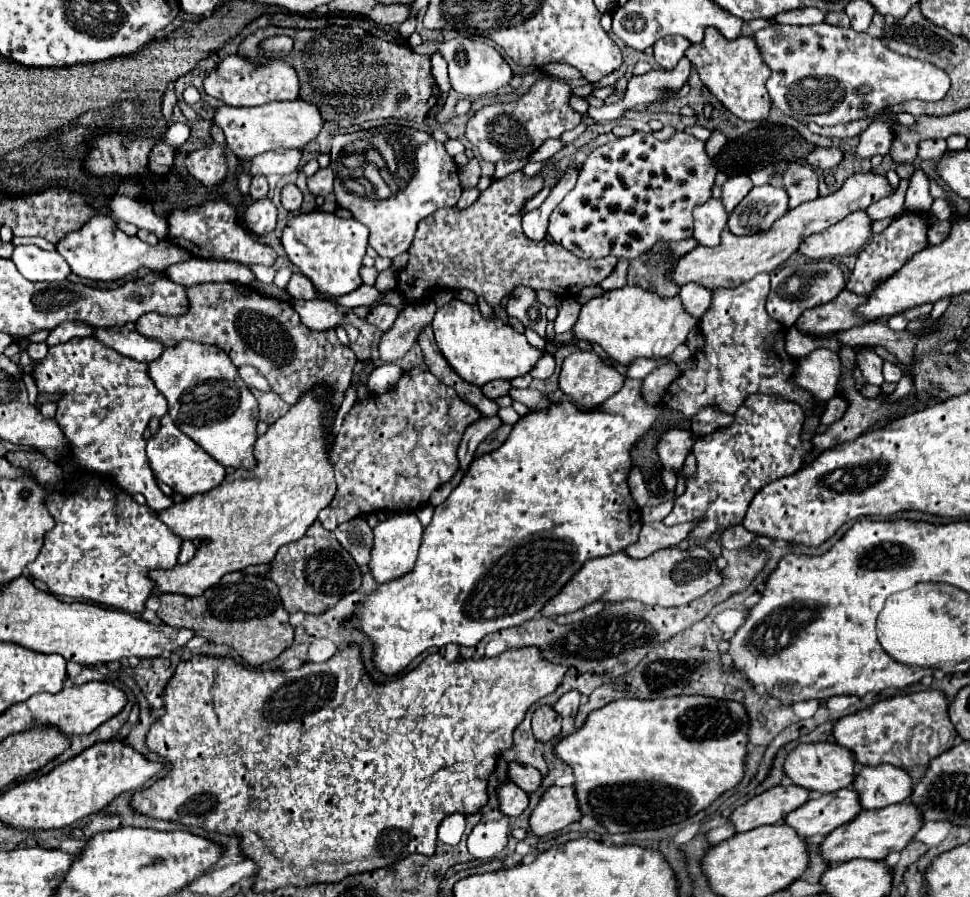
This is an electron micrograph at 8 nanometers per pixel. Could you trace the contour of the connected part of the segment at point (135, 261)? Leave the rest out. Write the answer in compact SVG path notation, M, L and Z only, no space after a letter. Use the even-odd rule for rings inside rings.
M93 216L85 222L85 226L77 232L69 232L63 240L57 242L57 252L69 262L71 270L89 280L113 282L121 280L129 274L135 274L139 268L149 268L153 272L163 272L171 264L179 264L189 260L189 252L181 252L179 248L169 248L169 240L161 240L157 246L149 246L141 242L137 236L127 236L109 216Z

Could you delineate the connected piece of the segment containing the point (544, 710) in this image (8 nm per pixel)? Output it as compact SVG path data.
M539 706L533 712L533 734L541 742L549 742L561 732L561 716L553 710L553 706Z

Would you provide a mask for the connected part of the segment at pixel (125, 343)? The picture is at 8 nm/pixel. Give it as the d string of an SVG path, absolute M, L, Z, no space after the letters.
M97 328L93 330L93 336L117 350L119 354L123 356L129 356L133 360L139 360L139 362L151 362L151 360L157 360L157 356L161 356L161 352L165 350L165 346L161 346L159 342L153 342L145 336L139 336L137 332L131 332L127 328Z

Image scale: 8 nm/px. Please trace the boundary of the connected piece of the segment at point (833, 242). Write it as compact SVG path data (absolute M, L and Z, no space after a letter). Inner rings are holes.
M853 212L845 220L829 226L827 230L813 234L801 242L799 254L819 260L827 256L857 254L871 236L871 220L865 212Z

